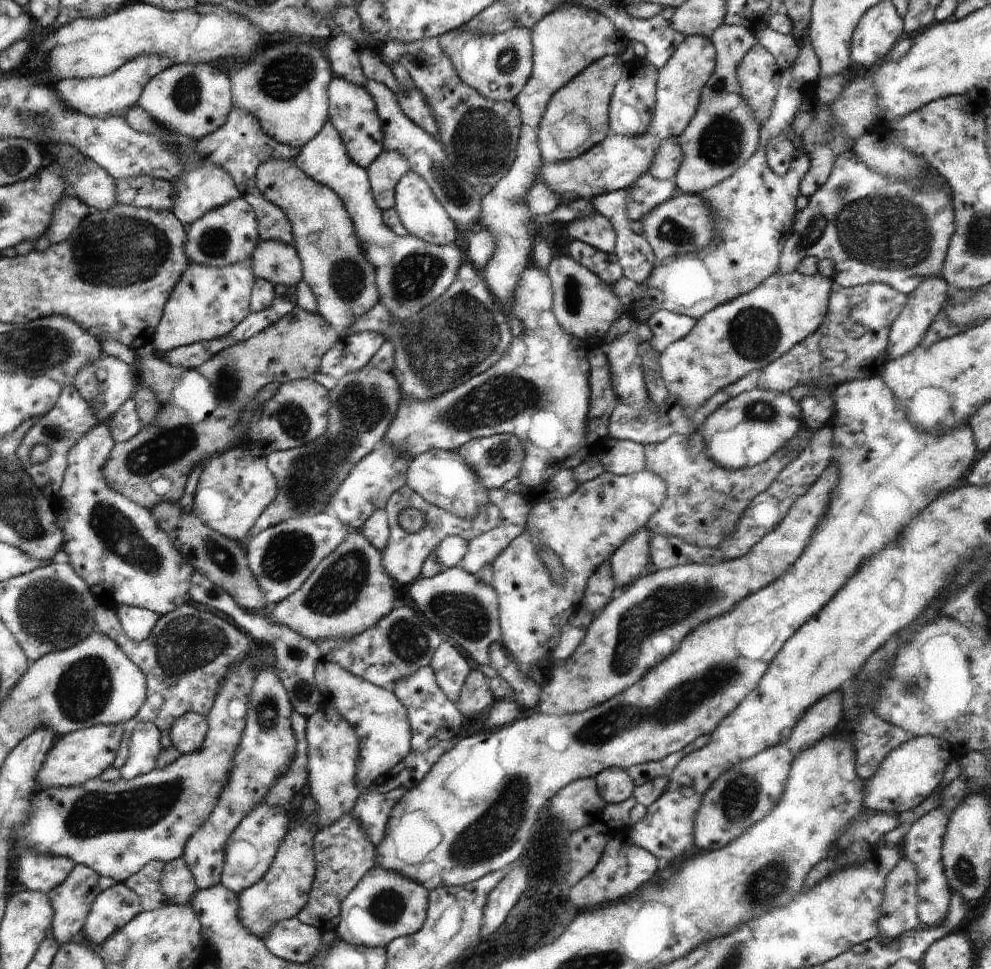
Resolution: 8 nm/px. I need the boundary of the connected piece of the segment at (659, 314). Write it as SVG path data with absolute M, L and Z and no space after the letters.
M666 309L654 310L646 323L652 336L648 344L656 353L657 360L673 342L684 338L696 324L696 319L688 315L678 314Z

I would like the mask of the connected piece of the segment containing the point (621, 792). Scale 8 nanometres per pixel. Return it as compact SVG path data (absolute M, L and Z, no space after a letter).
M614 767L601 770L595 776L595 781L606 804L624 802L634 792L635 784L627 769Z

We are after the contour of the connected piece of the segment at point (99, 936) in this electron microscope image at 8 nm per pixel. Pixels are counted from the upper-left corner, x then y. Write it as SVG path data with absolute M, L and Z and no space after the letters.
M124 883L102 890L86 920L86 940L100 947L143 912L142 899Z

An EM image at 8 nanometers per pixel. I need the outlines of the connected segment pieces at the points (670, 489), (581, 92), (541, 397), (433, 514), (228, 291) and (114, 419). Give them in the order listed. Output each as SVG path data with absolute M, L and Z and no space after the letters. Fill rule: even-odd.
M803 426L796 434L800 442L790 440L764 462L736 470L718 466L706 456L698 430L688 436L672 435L661 443L643 445L645 469L659 474L667 488L665 501L646 527L654 535L675 536L689 545L717 547L736 530L737 522L752 498L764 492L790 462L789 454L798 454L812 435L813 431Z
M608 55L592 62L582 72L571 78L560 90L557 90L547 104L543 120L539 126L539 149L543 151L546 165L567 161L590 150L611 134L609 130L609 104L616 83L623 73L623 61L620 56Z
M538 266L524 270L515 301L510 313L524 325L524 332L518 335L507 353L490 369L464 381L450 392L430 401L409 399L404 396L387 430L385 440L396 451L402 451L412 458L430 449L455 451L469 440L495 434L515 434L523 443L526 457L519 474L520 482L532 489L551 479L559 469L573 469L587 453L586 418L589 411L589 372L591 366L587 357L587 347L579 338L568 334L557 321L553 309L553 288L547 271Z
M407 484L390 496L385 509L389 522L389 537L386 543L387 547L383 552L383 566L391 578L396 581L396 584L402 586L403 589L408 588L408 584L412 584L420 576L425 562L432 557L432 554L435 554L440 543L447 537L456 535L469 541L489 530L495 529L503 521L500 509L494 504L483 506L473 519L460 518L460 515L455 515L442 507L429 503L427 499L413 491ZM404 508L420 510L424 514L424 518L426 518L426 526L415 533L404 532L400 528L400 524L398 524L398 514Z
M250 261L225 267L190 262L179 278L155 330L152 342L155 350L163 355L184 345L226 337L251 313L251 290L255 279Z
M132 398L126 400L106 423L117 443L130 441L144 427L137 415L135 400Z

